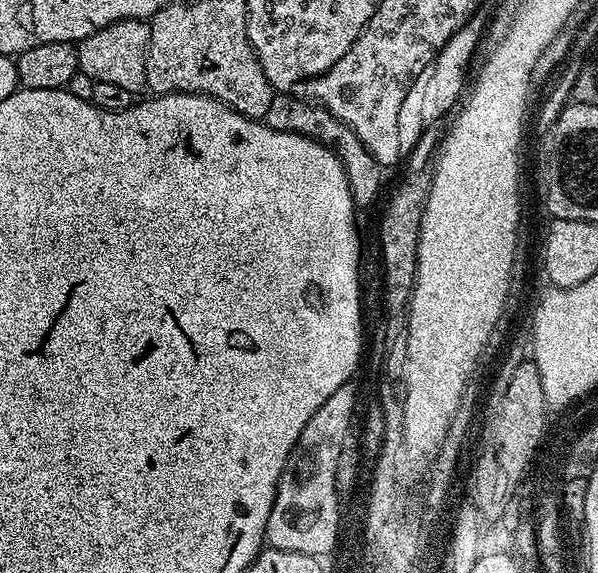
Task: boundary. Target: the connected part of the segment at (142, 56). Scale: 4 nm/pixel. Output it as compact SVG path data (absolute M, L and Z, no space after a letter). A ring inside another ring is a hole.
M125 19L96 29L78 43L78 69L94 82L110 82L132 94L144 91L146 82L146 50L149 48L150 30L146 21Z

